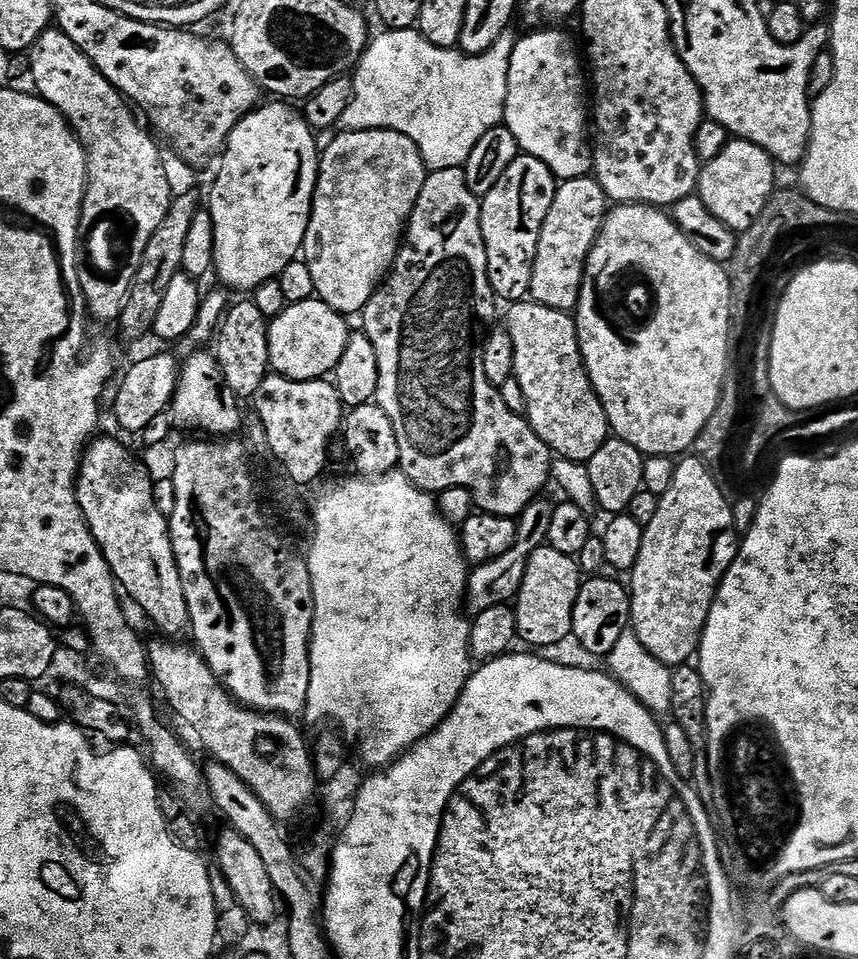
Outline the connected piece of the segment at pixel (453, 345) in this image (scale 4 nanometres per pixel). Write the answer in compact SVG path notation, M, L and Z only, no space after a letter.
M463 168L428 173L422 186L422 194L418 194L418 202L408 220L400 253L396 255L392 271L388 273L384 283L376 289L364 308L362 330L374 342L374 354L378 354L378 390L375 403L379 404L382 410L386 410L396 431L400 451L399 471L424 492L439 494L445 492L447 488L466 488L472 492L475 507L480 512L489 512L491 516L516 518L530 506L532 500L544 492L543 488L550 484L554 453L546 446L546 442L542 442L542 438L538 438L536 431L528 425L527 419L521 413L510 410L510 406L506 406L499 387L492 384L490 378L486 378L486 370L482 366L482 331L480 332L479 312L480 307L488 299L493 299L494 293L488 281L488 259L480 225L480 201L481 197L474 195L468 188Z

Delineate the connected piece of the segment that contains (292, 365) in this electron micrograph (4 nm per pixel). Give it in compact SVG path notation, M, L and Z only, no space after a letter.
M319 298L288 304L271 317L268 325L271 371L291 380L319 380L335 373L350 335L350 327L344 320L347 319L341 313Z

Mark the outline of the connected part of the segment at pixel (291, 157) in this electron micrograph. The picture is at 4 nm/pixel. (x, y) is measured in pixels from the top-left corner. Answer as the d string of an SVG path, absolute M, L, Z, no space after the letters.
M272 102L276 104L264 104L247 112L238 122L238 126L234 126L234 130L228 136L227 142L224 143L222 155L219 157L220 169L216 172L216 181L212 184L212 193L209 194L208 200L206 196L206 211L211 214L214 222L214 272L220 275L220 280L225 289L241 288L244 294L251 293L253 290L261 288L268 280L277 279L282 270L286 270L286 266L290 266L292 260L297 259L301 255L304 247L304 239L306 238L306 230L308 223L312 217L312 195L316 192L316 175L320 172L321 153L316 152L316 140L314 137L314 129L310 127L307 120L299 111L296 112L295 107L289 106L284 102Z

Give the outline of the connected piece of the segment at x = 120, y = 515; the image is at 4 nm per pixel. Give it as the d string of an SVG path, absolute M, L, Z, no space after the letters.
M96 438L87 445L80 461L80 471L76 482L76 497L80 499L80 509L92 536L100 544L116 583L128 596L161 628L167 637L176 638L179 632L187 633L190 628L188 603L182 586L180 571L176 565L176 555L172 545L172 533L168 530L169 517L158 510L154 498L154 476L148 473L144 464L132 457L132 452L116 440Z

